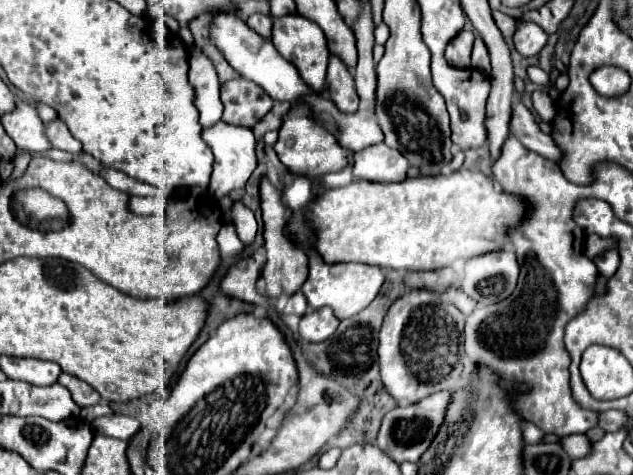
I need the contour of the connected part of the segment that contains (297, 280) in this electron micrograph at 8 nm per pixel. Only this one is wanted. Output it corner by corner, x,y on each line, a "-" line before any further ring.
267,178
261,180
261,210
263,210
263,222
265,222
263,236
265,236
265,248
267,248
267,264
263,268
263,278
267,282
265,296
271,302
275,302
283,294
285,296
293,296
293,294
297,294
301,290
301,286
307,280
309,258
307,258
307,254
299,246
295,246
287,238
287,234
285,234
287,218
285,218
285,206
281,204
281,192

